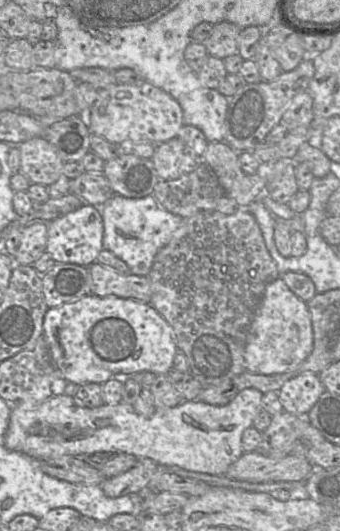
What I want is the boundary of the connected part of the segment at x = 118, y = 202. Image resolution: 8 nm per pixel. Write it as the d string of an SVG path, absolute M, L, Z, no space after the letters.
M114 195L101 207L104 225L103 249L122 259L134 275L147 276L157 253L163 248L184 220L162 208L152 195L126 198Z

